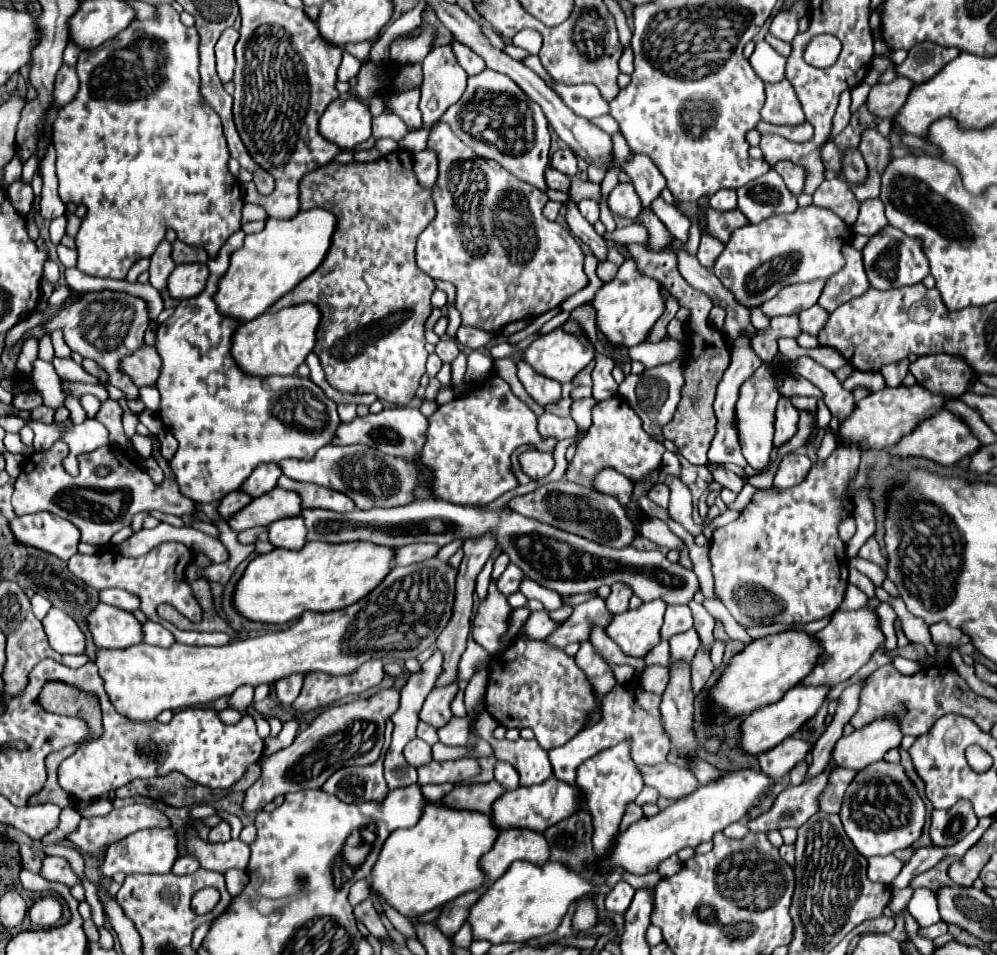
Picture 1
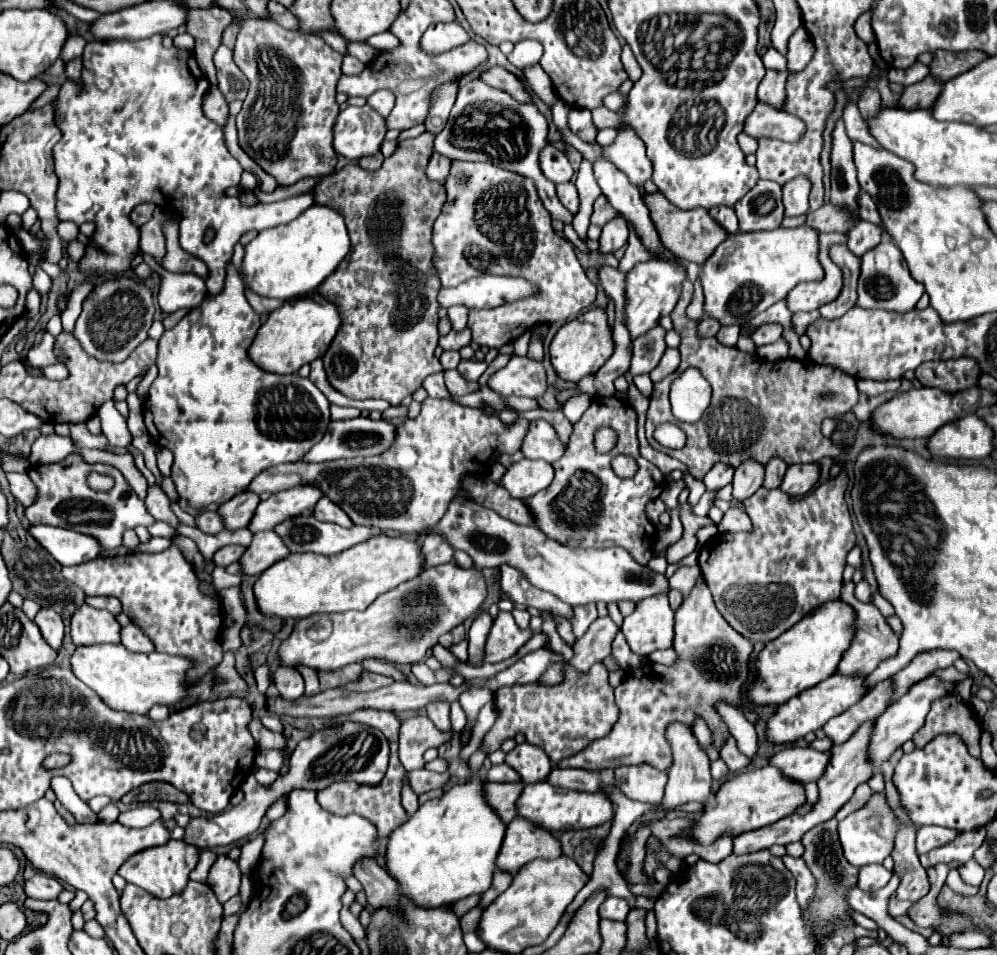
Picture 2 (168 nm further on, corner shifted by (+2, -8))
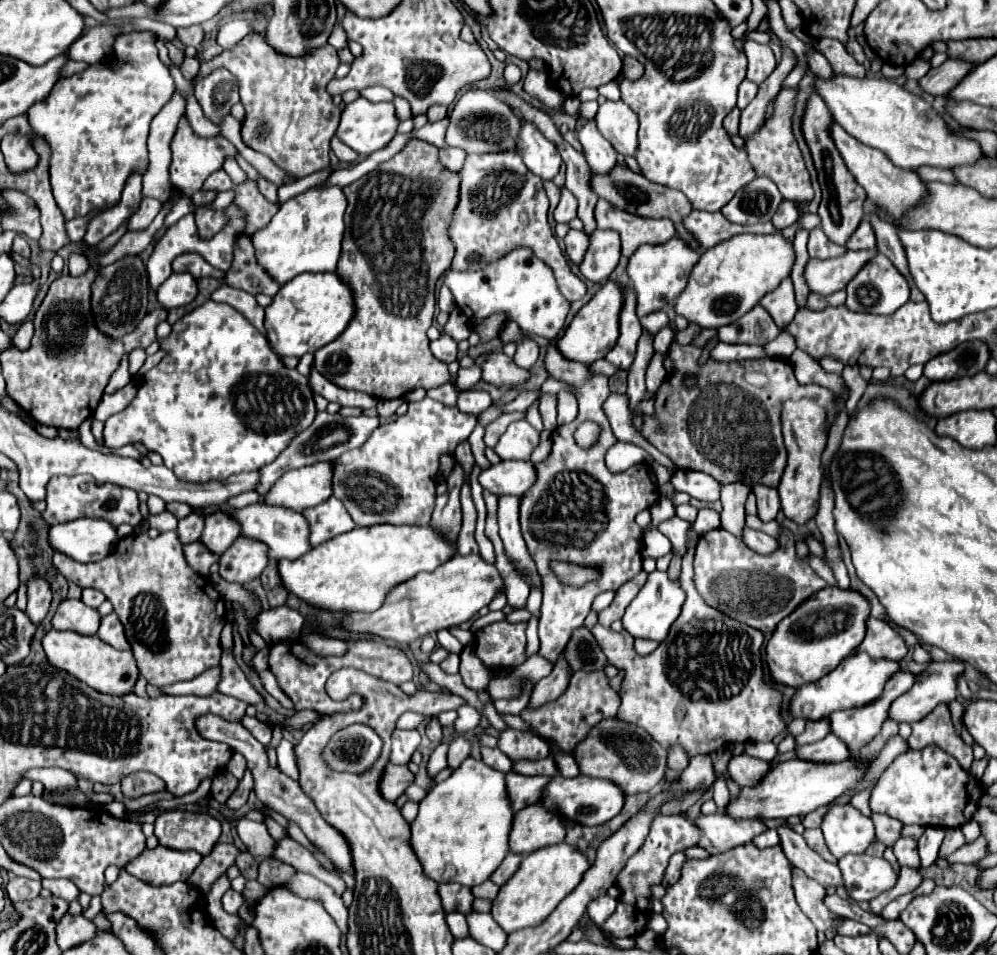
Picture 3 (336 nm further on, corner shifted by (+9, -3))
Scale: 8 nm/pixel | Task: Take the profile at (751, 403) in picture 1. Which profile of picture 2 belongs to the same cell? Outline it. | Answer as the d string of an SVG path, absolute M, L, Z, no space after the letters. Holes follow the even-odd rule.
M750 457L748 461L744 461L744 465L736 467L732 495L734 495L734 499L744 501L756 489L760 489L762 483L764 483L764 465L760 465L758 461L752 461L752 457Z

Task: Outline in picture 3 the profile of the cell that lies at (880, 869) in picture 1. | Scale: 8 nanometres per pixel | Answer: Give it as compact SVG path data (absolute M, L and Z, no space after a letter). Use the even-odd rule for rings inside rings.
M849 854L837 862L845 892L855 902L869 902L897 884L897 872L885 858Z

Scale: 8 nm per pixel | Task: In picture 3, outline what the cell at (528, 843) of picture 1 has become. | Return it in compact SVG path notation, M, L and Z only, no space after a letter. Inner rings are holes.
M533 804L515 814L509 836L511 852L531 854L543 846L553 846L565 838L565 820L545 806Z

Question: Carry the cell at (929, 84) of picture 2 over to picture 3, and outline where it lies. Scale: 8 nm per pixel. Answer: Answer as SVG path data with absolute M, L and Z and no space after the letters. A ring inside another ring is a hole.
M949 58L939 68L931 68L925 78L921 78L921 88L933 96L943 96L953 90L973 68L967 60L953 60Z

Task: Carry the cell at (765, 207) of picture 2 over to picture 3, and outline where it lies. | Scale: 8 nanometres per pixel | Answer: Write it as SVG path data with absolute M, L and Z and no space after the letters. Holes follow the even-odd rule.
M759 176L741 188L741 192L737 192L737 196L733 196L733 200L721 212L735 224L759 224L769 222L781 202L783 196L773 180Z

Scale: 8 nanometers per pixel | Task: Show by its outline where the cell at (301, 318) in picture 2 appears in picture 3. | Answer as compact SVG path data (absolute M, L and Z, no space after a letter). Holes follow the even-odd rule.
M325 272L325 276L297 276L297 280L289 280L283 284L277 296L273 298L271 306L265 308L265 328L267 340L275 354L279 356L297 356L301 358L307 352L317 352L325 344L333 342L345 328L349 326L351 318L355 316L355 298L351 286L347 286L337 272Z

